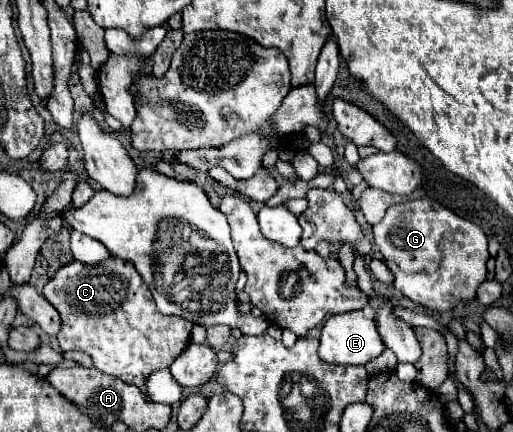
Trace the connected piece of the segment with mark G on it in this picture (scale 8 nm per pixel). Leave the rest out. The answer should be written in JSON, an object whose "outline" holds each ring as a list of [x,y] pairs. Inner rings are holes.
{"outline":[[[428,196],[392,204],[372,232],[394,274],[394,288],[428,312],[448,312],[456,302],[474,300],[478,286],[486,280],[486,260],[490,258],[486,234]]]}

